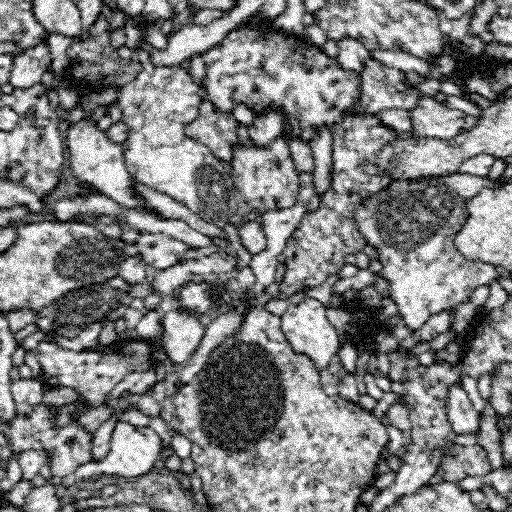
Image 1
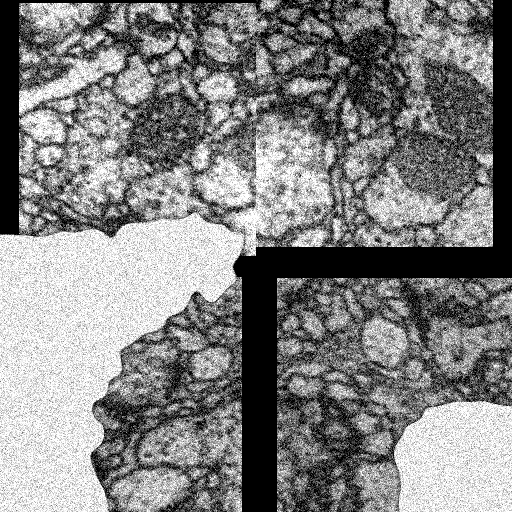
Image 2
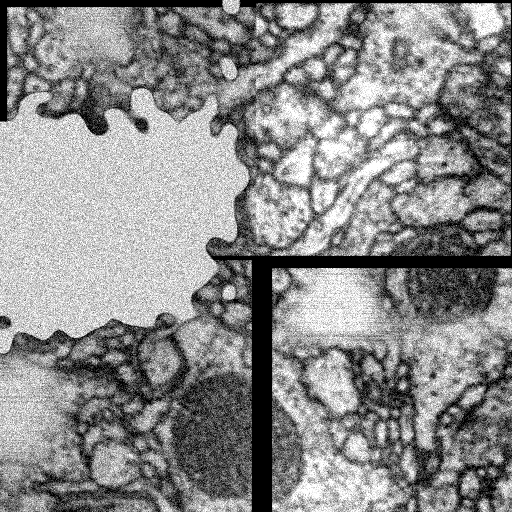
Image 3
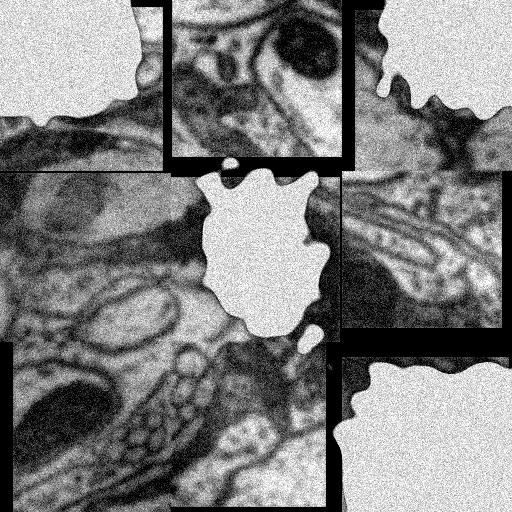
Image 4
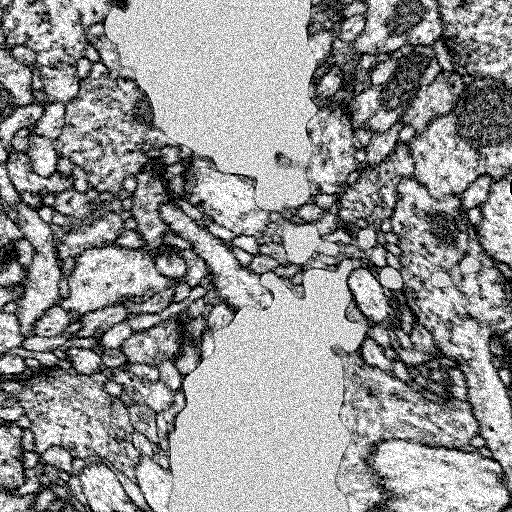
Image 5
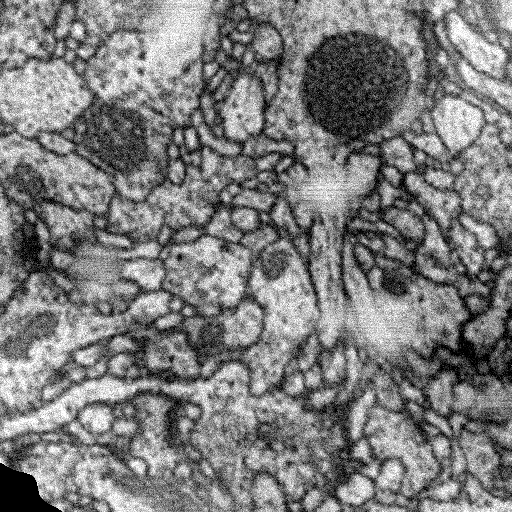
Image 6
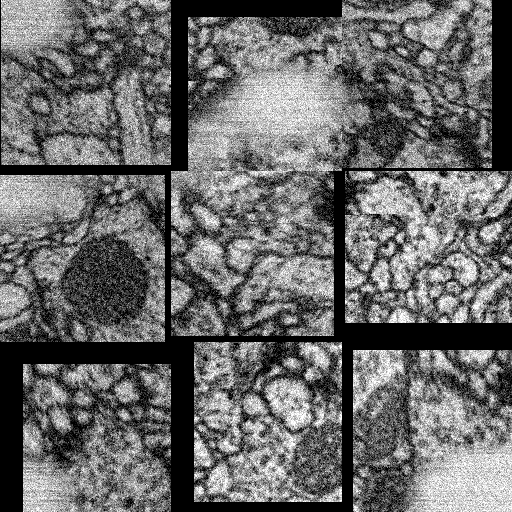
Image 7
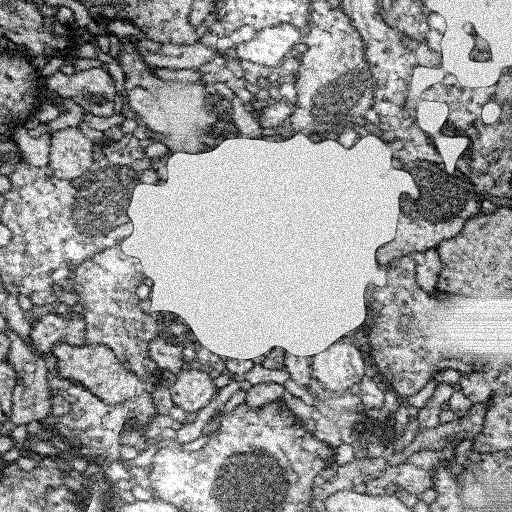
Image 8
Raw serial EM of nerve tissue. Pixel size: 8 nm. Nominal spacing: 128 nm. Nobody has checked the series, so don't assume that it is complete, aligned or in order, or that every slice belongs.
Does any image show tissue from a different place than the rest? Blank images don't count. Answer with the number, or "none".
4

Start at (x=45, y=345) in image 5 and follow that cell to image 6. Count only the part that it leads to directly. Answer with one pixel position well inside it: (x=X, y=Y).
(x=432, y=261)

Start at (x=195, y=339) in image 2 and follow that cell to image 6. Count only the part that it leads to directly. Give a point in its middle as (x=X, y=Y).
(x=362, y=298)

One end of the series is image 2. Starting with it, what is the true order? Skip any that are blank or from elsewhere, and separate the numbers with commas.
2, 8, 7, 5, 6, 3, 1

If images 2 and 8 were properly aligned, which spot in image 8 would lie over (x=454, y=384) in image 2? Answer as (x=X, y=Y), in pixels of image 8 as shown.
(x=405, y=397)

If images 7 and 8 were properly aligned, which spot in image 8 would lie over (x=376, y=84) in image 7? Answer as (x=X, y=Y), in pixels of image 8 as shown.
(x=205, y=122)

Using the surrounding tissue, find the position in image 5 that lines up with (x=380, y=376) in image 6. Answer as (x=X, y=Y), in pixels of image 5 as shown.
(x=94, y=212)

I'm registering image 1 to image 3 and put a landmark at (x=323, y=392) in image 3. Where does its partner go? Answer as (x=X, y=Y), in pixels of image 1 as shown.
(x=307, y=331)

